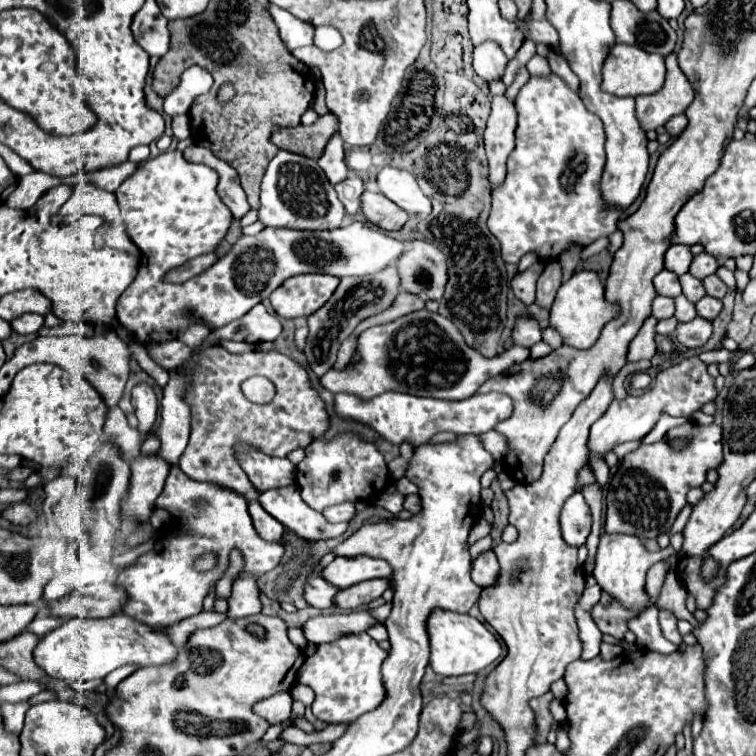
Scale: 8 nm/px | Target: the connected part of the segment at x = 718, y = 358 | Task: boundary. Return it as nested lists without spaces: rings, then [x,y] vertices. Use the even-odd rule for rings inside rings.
[[[724,348],[715,349],[712,351],[706,351],[699,355],[700,359],[703,359],[707,365],[711,363],[723,363],[728,362],[731,360],[734,356],[736,356],[737,353],[728,351]]]

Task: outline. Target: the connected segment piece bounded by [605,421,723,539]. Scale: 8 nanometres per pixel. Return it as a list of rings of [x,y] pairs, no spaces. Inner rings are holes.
[[[687,421],[669,429],[665,437],[693,437],[689,449],[675,453],[665,441],[661,441],[641,445],[633,453],[627,453],[607,489],[605,531],[639,535],[639,539],[657,539],[661,533],[669,533],[687,501],[687,491],[691,487],[699,487],[705,481],[707,471],[721,465],[721,433],[723,429],[719,425],[697,425]]]

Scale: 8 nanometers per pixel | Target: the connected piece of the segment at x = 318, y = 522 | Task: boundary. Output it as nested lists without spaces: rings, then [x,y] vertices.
[[[295,485],[281,487],[275,491],[263,491],[259,503],[285,529],[291,529],[299,537],[305,537],[309,541],[325,541],[341,537],[349,527],[349,523],[337,523],[337,525],[327,523],[319,511],[311,509],[301,499],[300,490]]]

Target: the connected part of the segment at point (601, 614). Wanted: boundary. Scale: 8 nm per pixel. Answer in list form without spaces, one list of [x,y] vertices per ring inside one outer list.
[[[612,599],[612,607],[603,607],[601,604],[596,604],[591,609],[591,617],[593,617],[593,621],[597,623],[597,627],[603,635],[623,639],[623,635],[627,631],[627,619],[635,617],[635,613],[623,609],[623,605]]]

